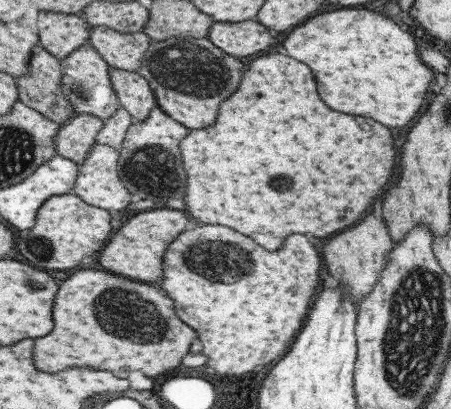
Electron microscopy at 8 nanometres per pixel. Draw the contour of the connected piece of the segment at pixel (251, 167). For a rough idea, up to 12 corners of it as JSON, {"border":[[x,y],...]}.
{"border":[[305,64],[243,69],[179,146],[187,210],[272,249],[353,226],[389,128]]}

